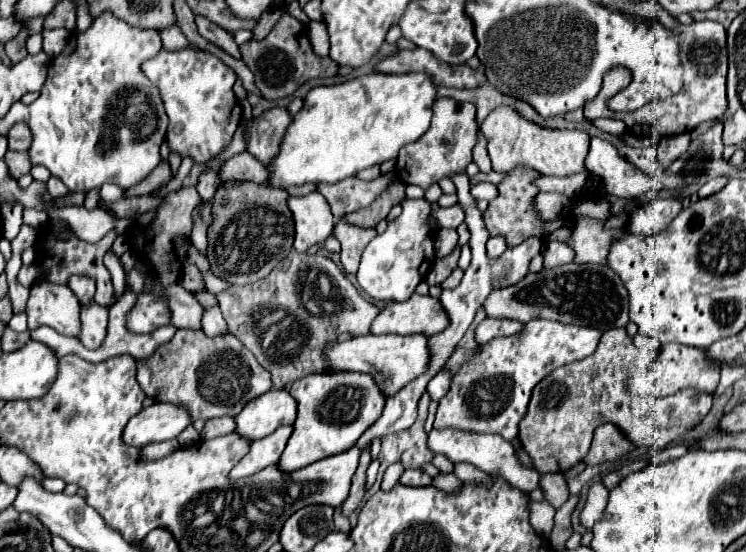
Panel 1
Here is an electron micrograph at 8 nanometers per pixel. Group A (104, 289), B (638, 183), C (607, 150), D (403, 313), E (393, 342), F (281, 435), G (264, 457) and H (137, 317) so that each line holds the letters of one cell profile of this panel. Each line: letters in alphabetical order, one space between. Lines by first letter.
A
B C
D
E
F G
H

